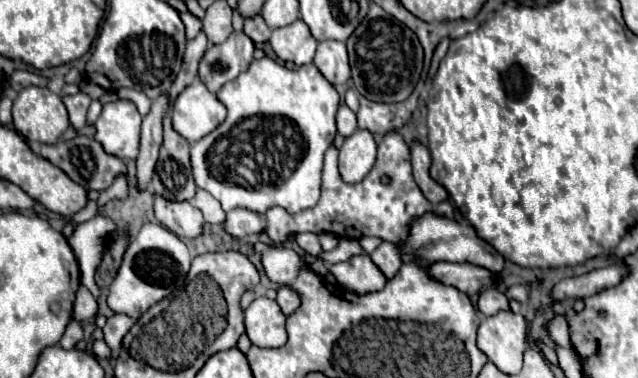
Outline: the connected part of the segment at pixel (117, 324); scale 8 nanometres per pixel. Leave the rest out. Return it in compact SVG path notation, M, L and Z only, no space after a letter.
M112 315L104 327L104 341L108 343L108 347L112 349L114 357L120 353L120 343L122 337L132 329L134 321L128 319L128 315Z

